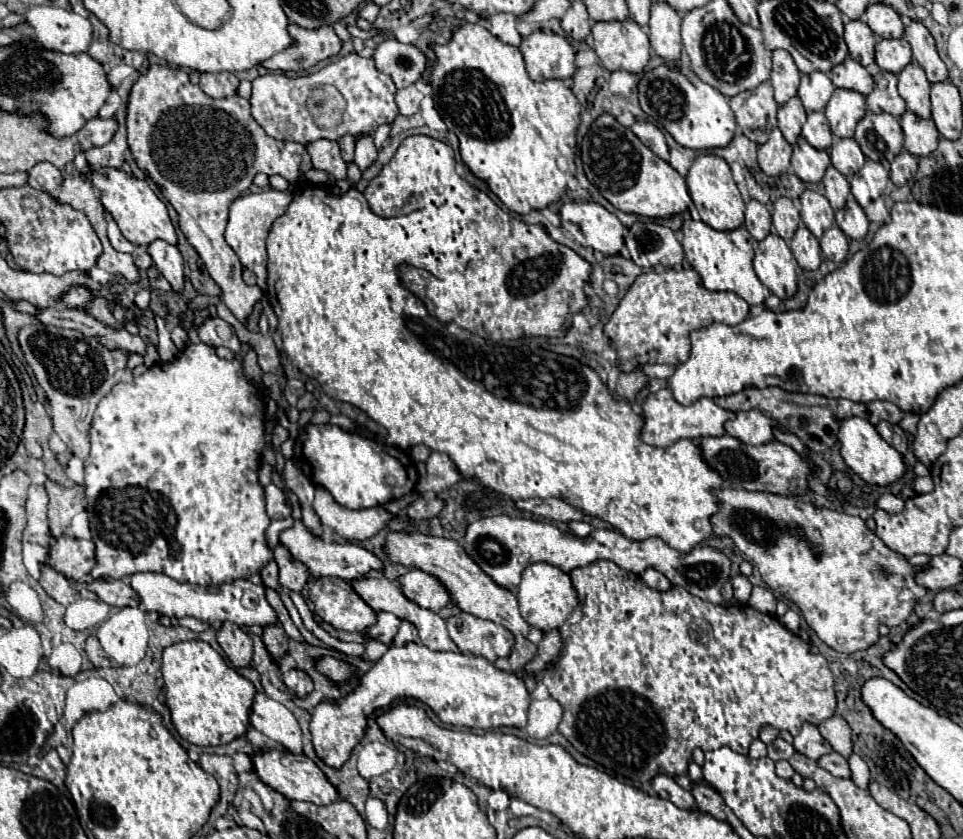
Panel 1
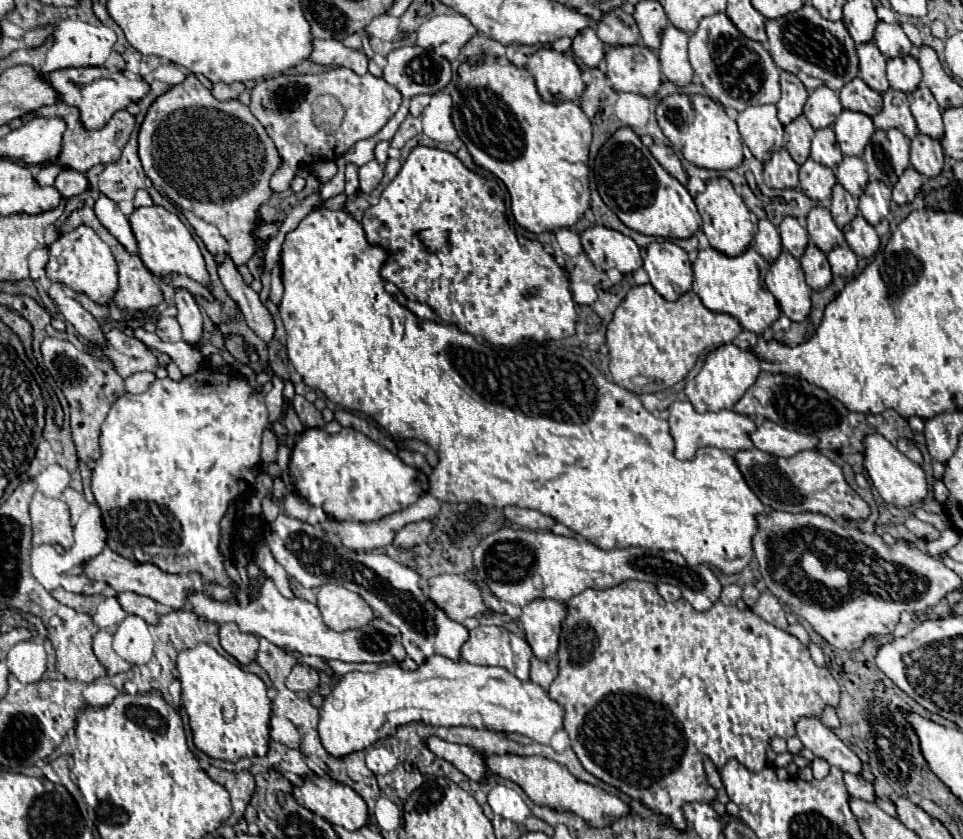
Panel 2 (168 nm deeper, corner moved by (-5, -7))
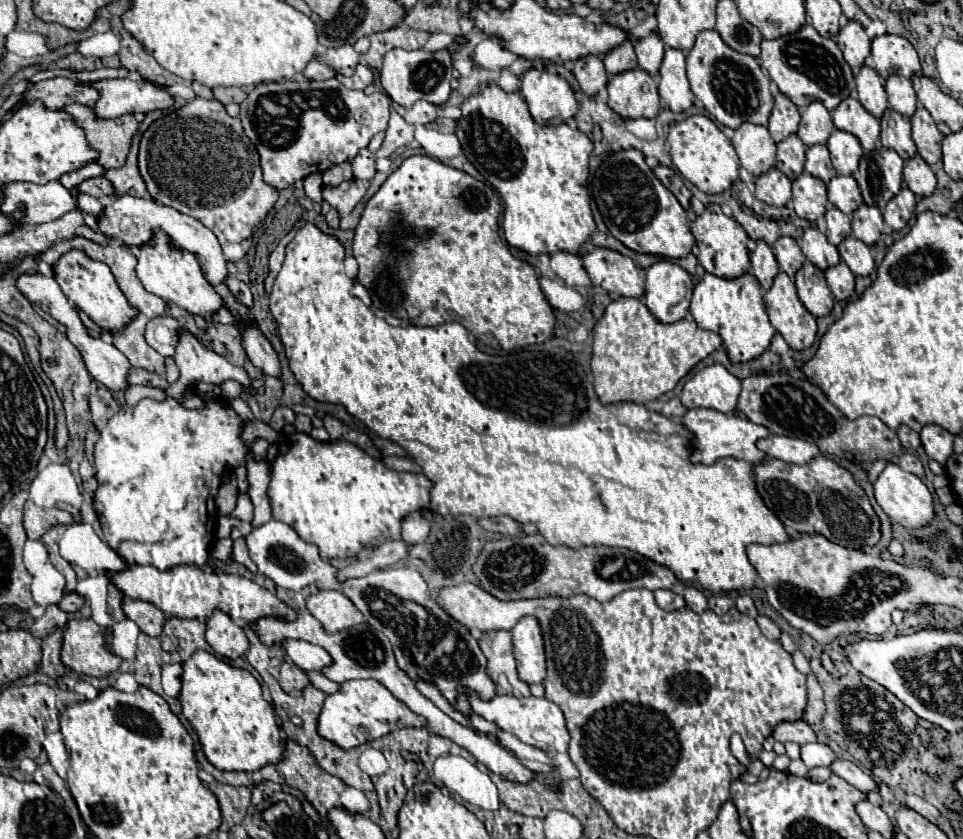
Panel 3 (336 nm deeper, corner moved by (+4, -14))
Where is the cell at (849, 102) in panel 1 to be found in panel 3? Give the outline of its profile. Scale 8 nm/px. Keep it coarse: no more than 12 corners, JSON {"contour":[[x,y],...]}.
{"contour":[[835,130],[827,140],[837,174],[853,174],[863,154],[857,136]]}

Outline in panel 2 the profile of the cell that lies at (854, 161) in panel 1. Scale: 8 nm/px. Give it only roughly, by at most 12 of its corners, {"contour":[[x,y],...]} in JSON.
{"contour":[[844,157],[836,169],[838,183],[860,197],[868,171],[860,157]]}

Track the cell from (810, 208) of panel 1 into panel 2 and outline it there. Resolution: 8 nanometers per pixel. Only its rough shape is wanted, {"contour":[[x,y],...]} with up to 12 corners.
{"contour":[[824,207],[808,213],[808,233],[824,253],[844,245],[844,235]]}

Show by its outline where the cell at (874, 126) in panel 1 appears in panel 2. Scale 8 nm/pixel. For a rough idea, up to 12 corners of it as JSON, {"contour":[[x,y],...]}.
{"contour":[[878,129],[866,145],[870,179],[894,187],[910,165],[910,139]]}

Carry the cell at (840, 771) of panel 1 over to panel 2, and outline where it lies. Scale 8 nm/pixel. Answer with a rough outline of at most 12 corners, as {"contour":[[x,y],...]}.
{"contour":[[844,773],[846,789],[862,801],[876,801],[874,787],[864,777]]}

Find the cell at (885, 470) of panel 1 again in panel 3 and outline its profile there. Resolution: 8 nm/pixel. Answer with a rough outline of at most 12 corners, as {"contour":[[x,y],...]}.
{"contour":[[889,462],[873,482],[893,522],[921,528],[933,496],[911,472]]}

